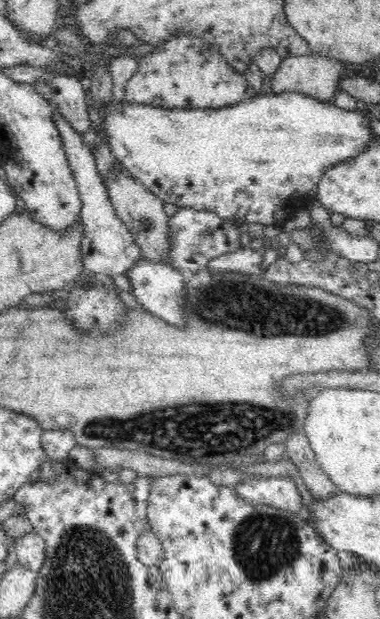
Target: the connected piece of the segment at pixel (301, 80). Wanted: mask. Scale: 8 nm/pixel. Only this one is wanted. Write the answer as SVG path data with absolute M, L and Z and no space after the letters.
M288 56L281 59L271 78L274 93L298 92L327 103L334 98L339 80L347 77L345 65L324 56Z

